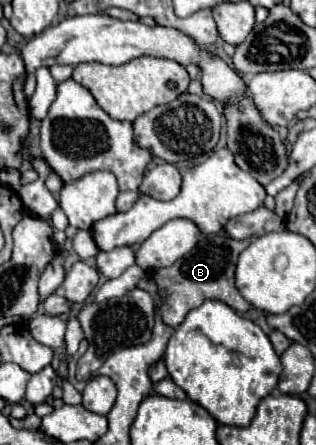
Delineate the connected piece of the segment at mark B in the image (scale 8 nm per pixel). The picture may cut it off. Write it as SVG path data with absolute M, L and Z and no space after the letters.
M226 233L218 235L206 235L186 257L178 259L170 267L162 267L158 271L152 271L152 279L158 285L158 305L160 305L160 317L166 325L178 327L186 313L194 307L198 307L204 299L218 299L232 307L238 313L246 313L250 309L250 303L240 295L234 283L234 271L238 263L238 255L250 245L248 239L236 241L230 239Z

